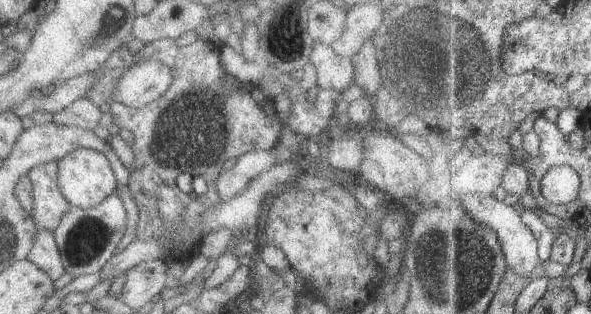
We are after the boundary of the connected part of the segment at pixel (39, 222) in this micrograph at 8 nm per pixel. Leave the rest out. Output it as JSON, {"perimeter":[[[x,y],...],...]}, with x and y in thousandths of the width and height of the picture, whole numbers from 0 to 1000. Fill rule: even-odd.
{"perimeter":[[[81,513],[51,532],[44,551],[56,631],[49,685],[59,729],[91,736],[102,691],[120,659],[98,611],[95,545],[96,516]]]}

